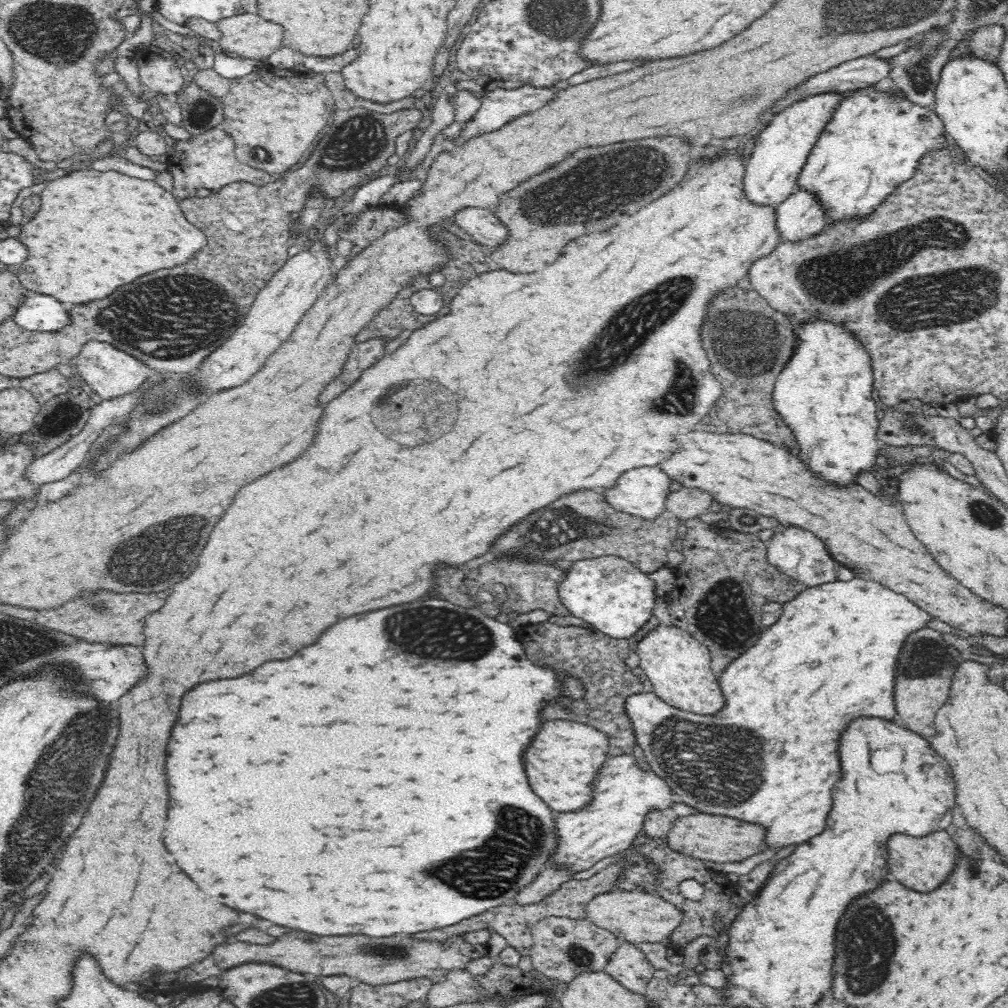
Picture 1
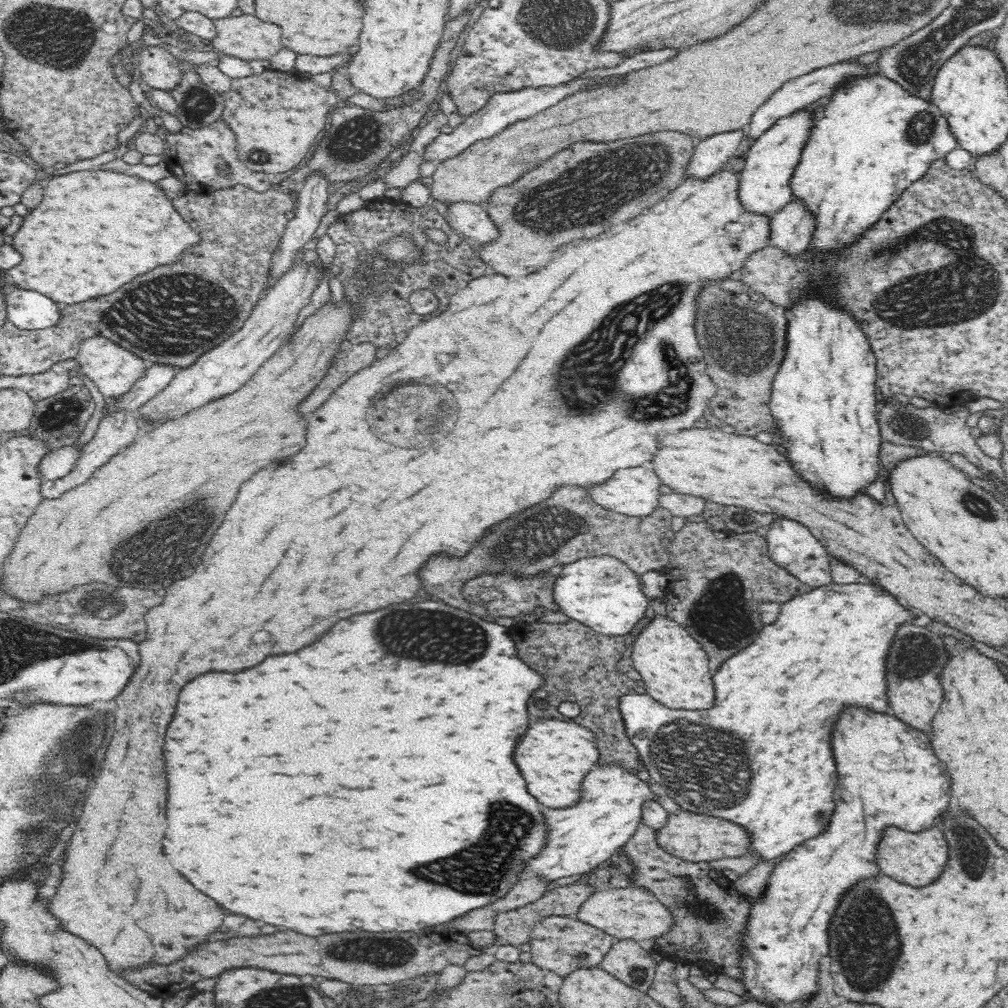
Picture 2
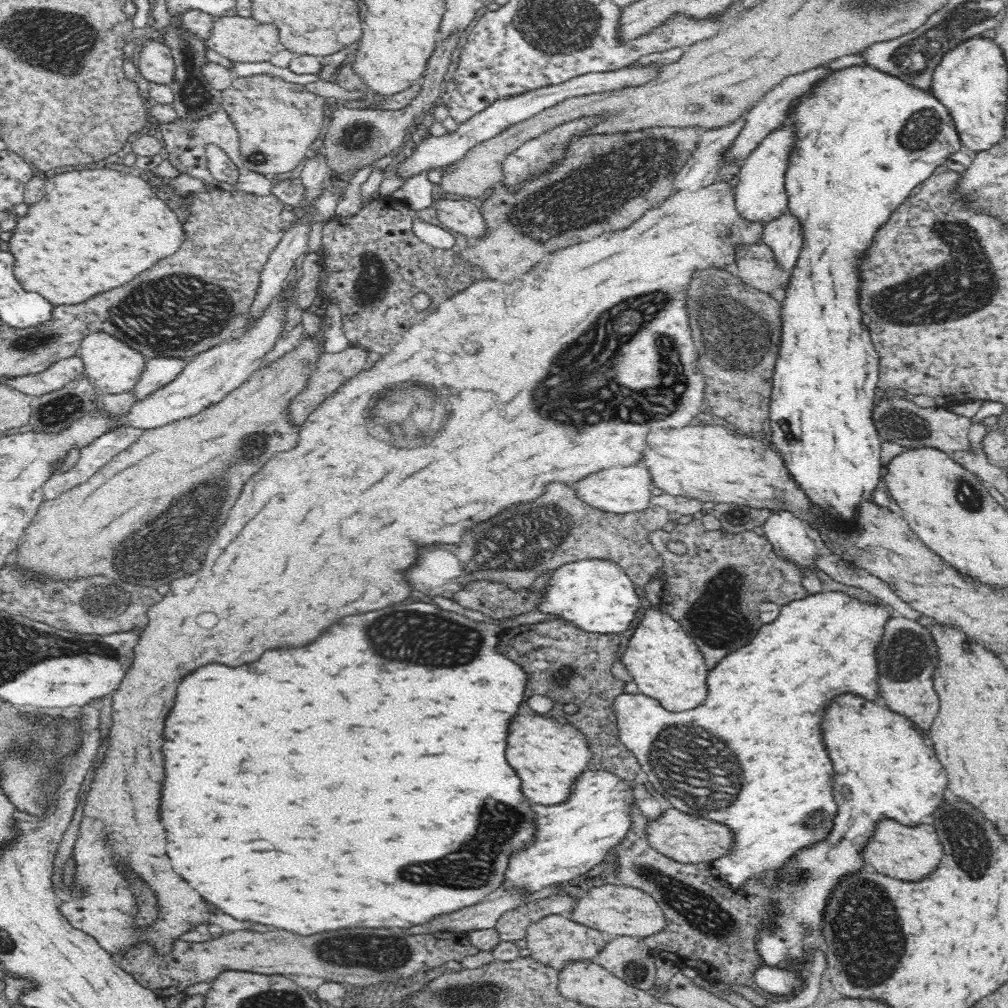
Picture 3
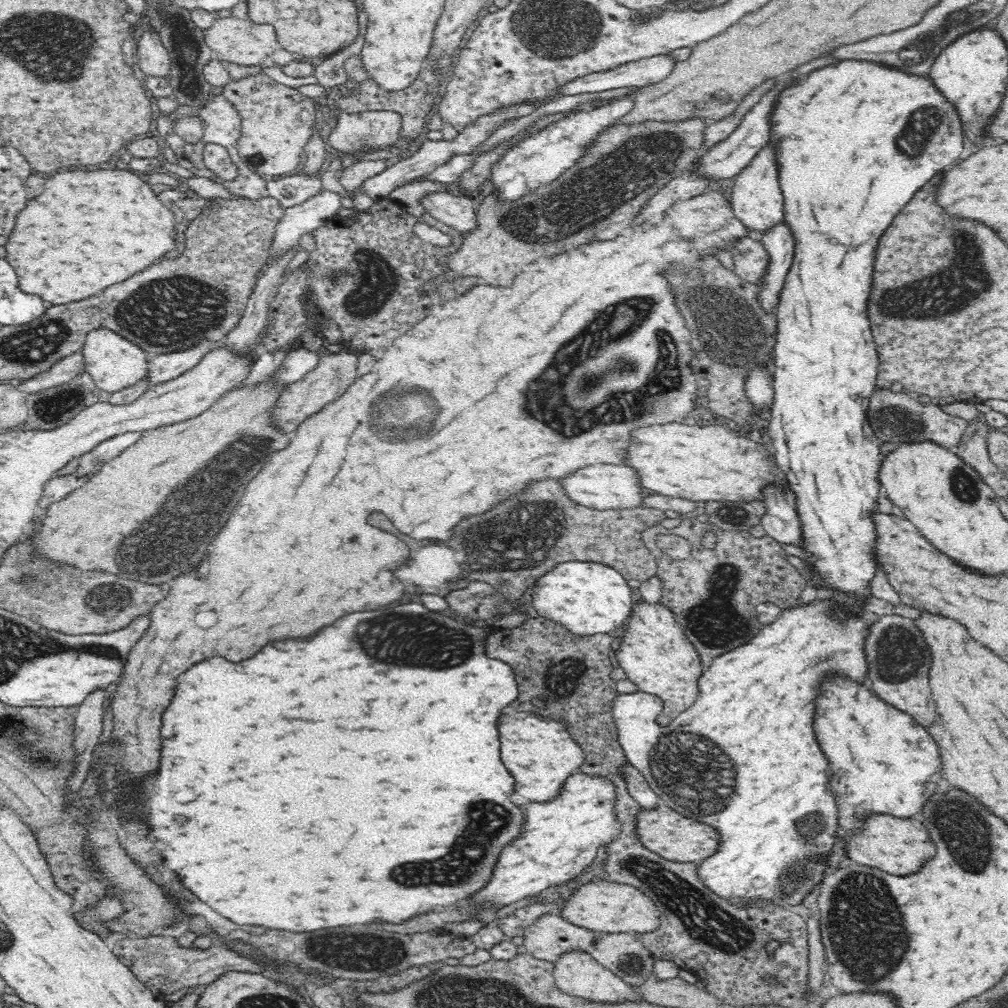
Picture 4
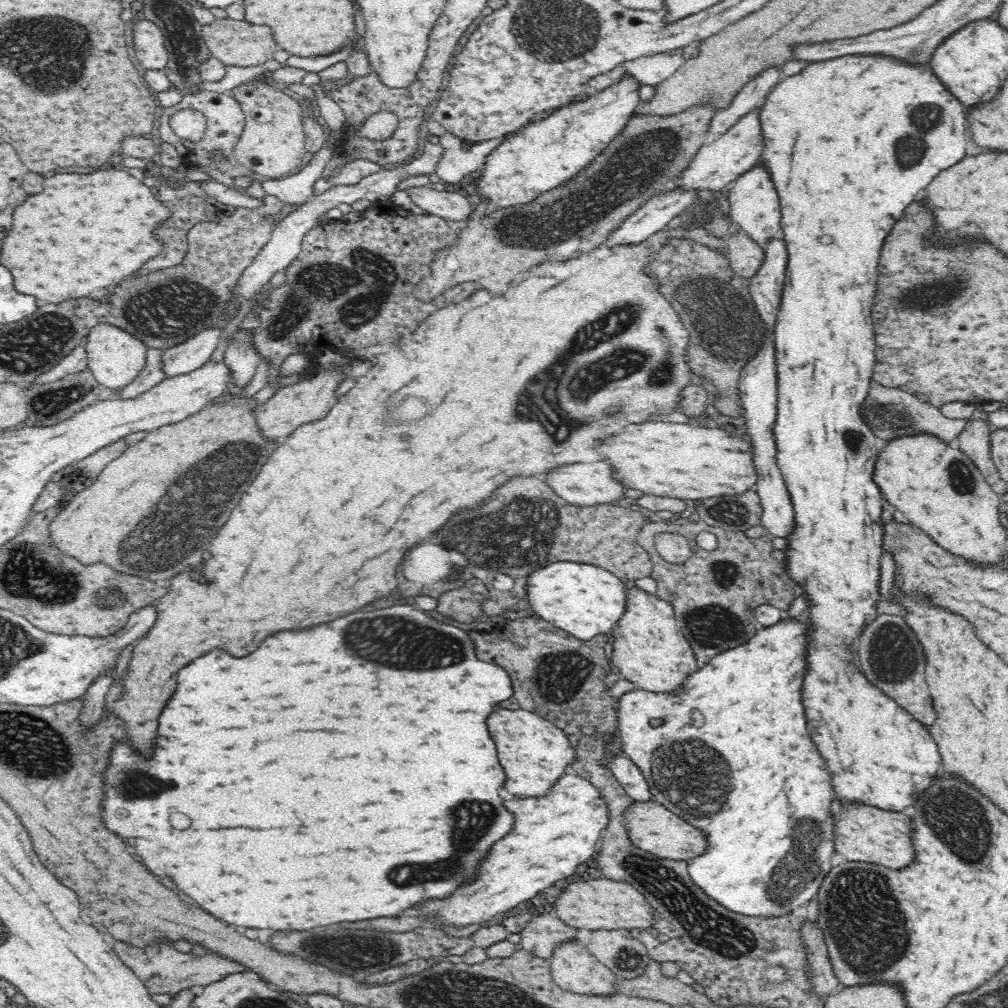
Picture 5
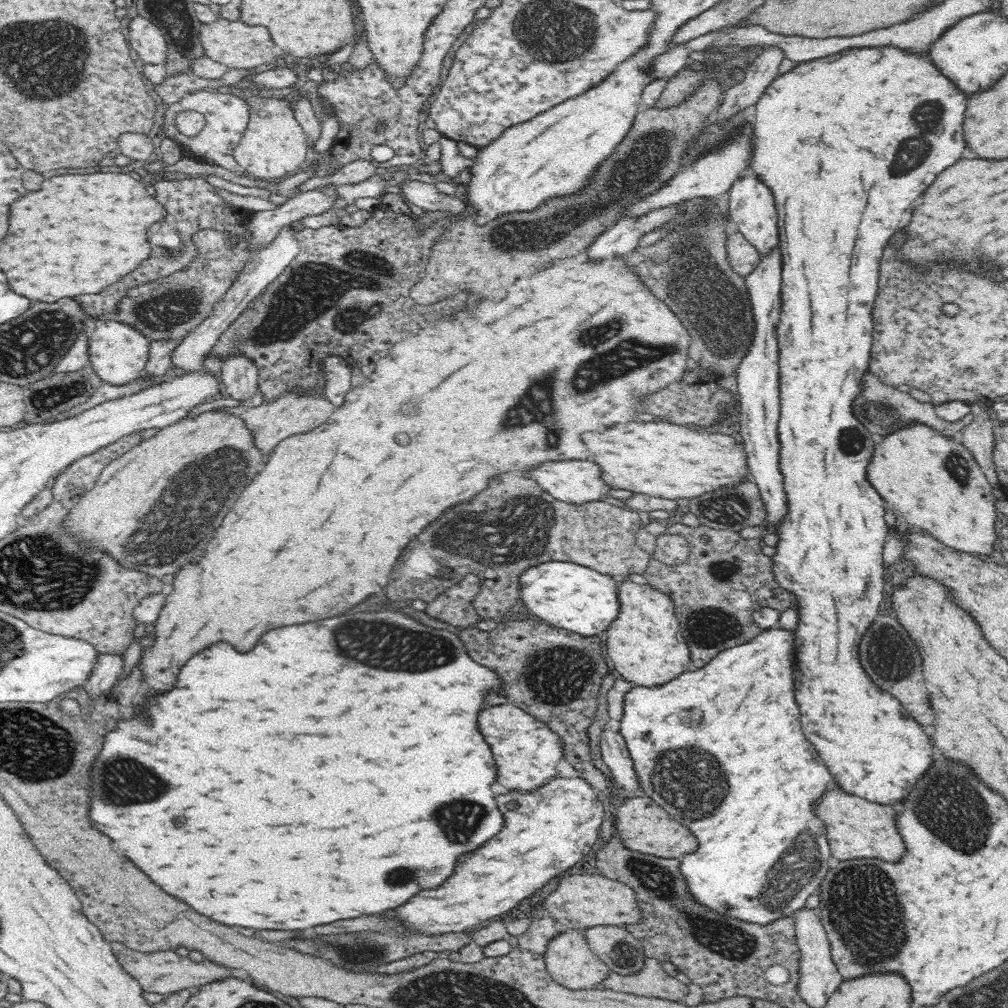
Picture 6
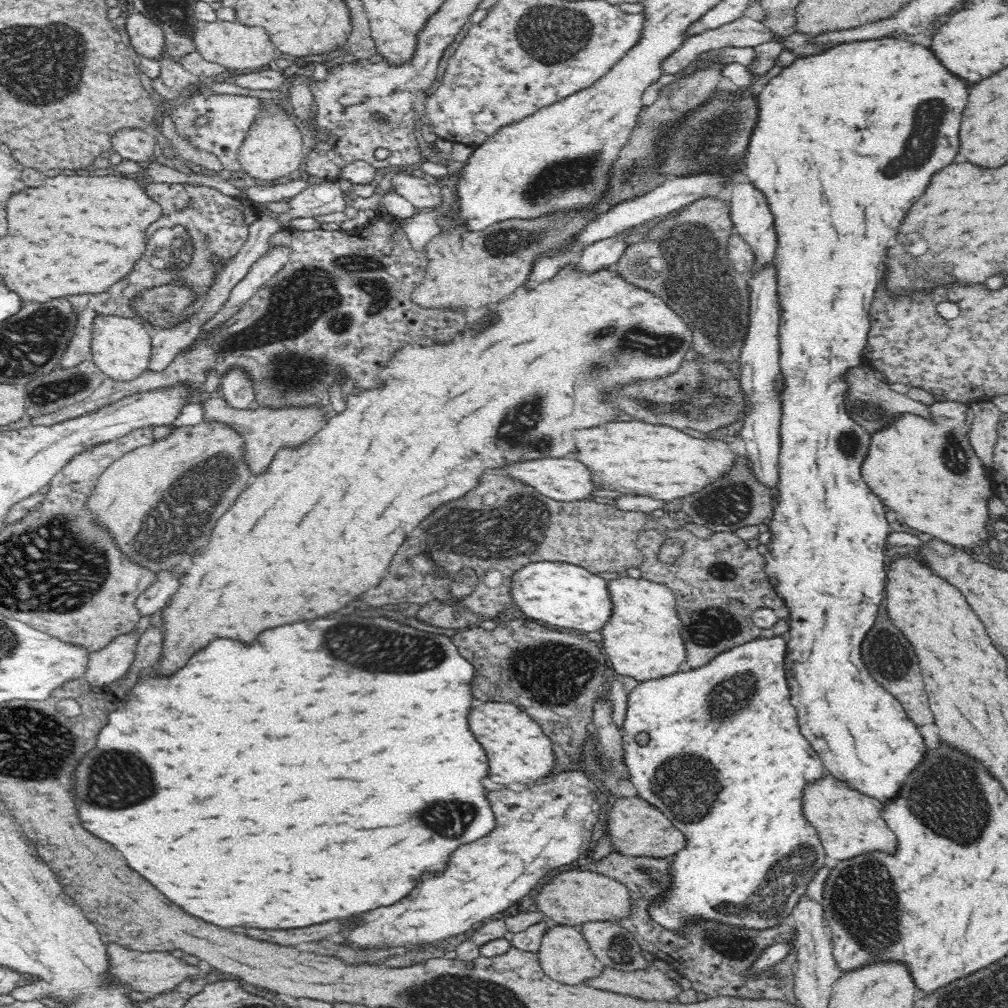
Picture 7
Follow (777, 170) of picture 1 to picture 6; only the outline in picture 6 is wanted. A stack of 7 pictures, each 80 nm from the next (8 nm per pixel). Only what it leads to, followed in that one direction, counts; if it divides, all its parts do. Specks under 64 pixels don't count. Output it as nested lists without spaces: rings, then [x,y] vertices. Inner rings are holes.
[[[746,172],[730,187],[728,220],[736,222],[738,231],[748,239],[764,256],[772,247],[779,244],[778,211],[772,189],[764,183],[760,175]]]

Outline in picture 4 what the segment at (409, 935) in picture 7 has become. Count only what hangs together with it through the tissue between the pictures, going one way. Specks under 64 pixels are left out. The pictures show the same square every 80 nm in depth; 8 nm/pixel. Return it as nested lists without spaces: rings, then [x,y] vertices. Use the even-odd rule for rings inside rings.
[[[577,773],[555,801],[526,804],[528,824],[524,838],[504,848],[491,884],[467,904],[496,903],[502,908],[582,874],[596,860],[598,850],[614,842],[623,830],[616,812],[616,795],[617,787],[608,776]]]

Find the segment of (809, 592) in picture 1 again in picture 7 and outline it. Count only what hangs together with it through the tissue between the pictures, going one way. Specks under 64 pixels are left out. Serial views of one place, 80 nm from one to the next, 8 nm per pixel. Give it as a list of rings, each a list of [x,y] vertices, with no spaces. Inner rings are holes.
[[[772,635],[770,638],[756,637],[748,644],[732,647],[717,654],[708,664],[696,670],[680,671],[672,676],[638,683],[627,695],[627,712],[622,728],[619,731],[622,736],[622,746],[626,751],[625,762],[631,775],[630,782],[636,787],[642,798],[648,798],[654,806],[664,810],[684,834],[688,834],[688,846],[676,852],[672,859],[672,875],[674,875],[675,888],[660,902],[656,902],[650,908],[649,914],[666,929],[680,929],[694,917],[706,917],[706,919],[718,919],[724,923],[752,927],[754,929],[767,929],[778,925],[779,922],[790,916],[792,910],[800,904],[808,891],[808,886],[816,878],[816,874],[824,868],[826,849],[818,837],[818,829],[807,819],[804,812],[804,792],[806,786],[820,782],[826,774],[822,760],[818,758],[815,750],[808,744],[808,740],[802,736],[798,728],[798,716],[796,708],[790,702],[790,688],[786,678],[786,656],[788,653],[787,638],[783,635]]]

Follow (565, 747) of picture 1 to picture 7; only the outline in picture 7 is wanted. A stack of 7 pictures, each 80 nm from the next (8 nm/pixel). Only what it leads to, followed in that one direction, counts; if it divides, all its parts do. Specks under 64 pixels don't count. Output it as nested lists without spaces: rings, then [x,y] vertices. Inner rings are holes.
[[[500,702],[500,704],[482,704],[472,710],[472,730],[476,730],[476,738],[480,738],[480,742],[484,742],[484,748],[488,750],[494,782],[504,784],[504,786],[508,786],[508,784],[522,784],[522,786],[534,784],[534,782],[550,776],[556,766],[556,754],[552,748],[554,742],[548,734],[544,733],[542,725],[526,712],[522,712],[520,708],[518,705]]]

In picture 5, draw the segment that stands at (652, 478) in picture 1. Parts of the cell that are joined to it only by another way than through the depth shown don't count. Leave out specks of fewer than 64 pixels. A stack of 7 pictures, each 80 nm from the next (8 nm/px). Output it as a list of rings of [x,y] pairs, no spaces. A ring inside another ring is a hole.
[[[606,462],[560,470],[560,474],[552,474],[548,482],[556,486],[560,497],[583,508],[608,504],[632,505],[633,502],[626,500],[628,486],[616,478],[616,468]]]

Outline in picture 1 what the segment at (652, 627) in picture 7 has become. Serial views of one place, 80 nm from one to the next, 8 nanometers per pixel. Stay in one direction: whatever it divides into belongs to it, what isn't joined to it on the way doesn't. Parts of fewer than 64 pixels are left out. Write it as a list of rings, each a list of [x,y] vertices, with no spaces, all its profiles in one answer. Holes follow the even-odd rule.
[[[658,625],[637,644],[639,671],[653,685],[653,691],[680,711],[714,716],[726,708],[726,696],[719,683],[719,675],[712,670],[711,650],[698,642],[687,630]]]

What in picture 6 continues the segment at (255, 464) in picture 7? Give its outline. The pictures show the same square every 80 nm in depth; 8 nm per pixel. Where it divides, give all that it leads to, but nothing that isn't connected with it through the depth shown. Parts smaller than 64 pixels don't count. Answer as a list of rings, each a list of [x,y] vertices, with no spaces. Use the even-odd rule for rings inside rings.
[[[323,378],[315,385],[308,389],[298,391],[284,391],[275,399],[263,401],[259,406],[240,405],[237,407],[222,407],[221,410],[230,410],[236,413],[241,418],[246,420],[248,427],[255,435],[256,445],[258,449],[262,449],[267,455],[270,454],[273,448],[284,438],[292,436],[297,432],[304,432],[313,429],[315,426],[324,424],[334,412],[334,404],[330,402],[330,398],[324,393],[325,382]]]

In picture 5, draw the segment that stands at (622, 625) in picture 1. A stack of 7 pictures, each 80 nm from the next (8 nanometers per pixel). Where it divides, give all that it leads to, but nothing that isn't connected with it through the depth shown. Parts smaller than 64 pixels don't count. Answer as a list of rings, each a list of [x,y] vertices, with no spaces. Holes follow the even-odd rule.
[[[552,562],[546,568],[536,570],[528,577],[530,577],[530,584],[526,592],[535,614],[583,641],[590,641],[591,638],[612,631],[628,608],[628,586],[624,586],[624,582],[618,575],[594,563]]]

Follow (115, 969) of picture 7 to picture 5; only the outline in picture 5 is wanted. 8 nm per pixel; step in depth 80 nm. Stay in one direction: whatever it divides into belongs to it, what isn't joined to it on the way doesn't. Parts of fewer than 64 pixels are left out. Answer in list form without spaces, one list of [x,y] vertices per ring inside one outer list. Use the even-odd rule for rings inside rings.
[[[158,939],[143,947],[138,947],[128,941],[118,941],[113,944],[113,952],[128,968],[135,972],[135,975],[147,986],[152,994],[175,995],[181,990],[190,986],[206,986],[224,978],[224,975],[244,972],[248,967],[240,961],[230,959],[216,951],[208,952],[204,956],[197,956],[196,953],[182,953],[174,946],[170,939]]]

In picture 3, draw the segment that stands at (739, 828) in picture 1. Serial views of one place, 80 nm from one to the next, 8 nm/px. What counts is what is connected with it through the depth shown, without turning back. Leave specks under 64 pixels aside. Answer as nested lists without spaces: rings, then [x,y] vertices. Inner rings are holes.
[[[672,806],[666,807],[660,819],[648,821],[647,830],[648,841],[654,849],[683,863],[710,863],[722,856],[728,856],[736,846],[736,833],[727,824],[691,816]]]

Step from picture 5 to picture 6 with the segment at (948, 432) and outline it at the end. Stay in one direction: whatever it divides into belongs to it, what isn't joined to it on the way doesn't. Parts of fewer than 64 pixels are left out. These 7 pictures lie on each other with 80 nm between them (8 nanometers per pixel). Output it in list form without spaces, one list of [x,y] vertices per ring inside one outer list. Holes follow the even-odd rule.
[[[866,373],[864,376],[864,390],[855,401],[856,416],[872,434],[882,434],[886,437],[888,434],[904,428],[910,428],[914,425],[924,425],[932,430],[936,430],[946,438],[953,438],[960,434],[961,430],[972,423],[974,414],[971,412],[956,422],[943,420],[935,410],[935,405],[932,403],[919,402],[914,399],[909,393],[900,392],[896,387],[888,386],[880,382],[872,373]]]

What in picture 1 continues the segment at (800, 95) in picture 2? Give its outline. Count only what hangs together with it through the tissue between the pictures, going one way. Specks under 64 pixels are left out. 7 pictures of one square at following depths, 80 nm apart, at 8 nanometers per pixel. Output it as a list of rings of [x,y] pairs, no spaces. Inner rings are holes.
[[[866,55],[855,58],[804,82],[804,85],[800,86],[800,89],[804,89],[802,96],[795,94],[795,90],[790,90],[788,98],[782,102],[780,109],[791,105],[798,99],[824,91],[852,92],[857,89],[874,87],[880,80],[890,77],[891,73],[892,59],[890,57]]]

